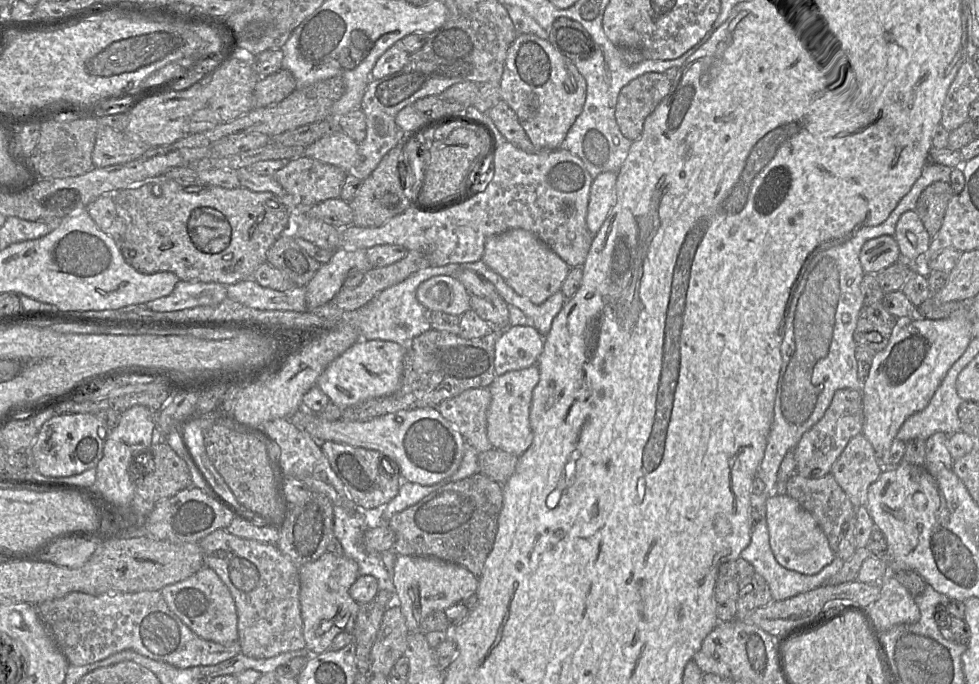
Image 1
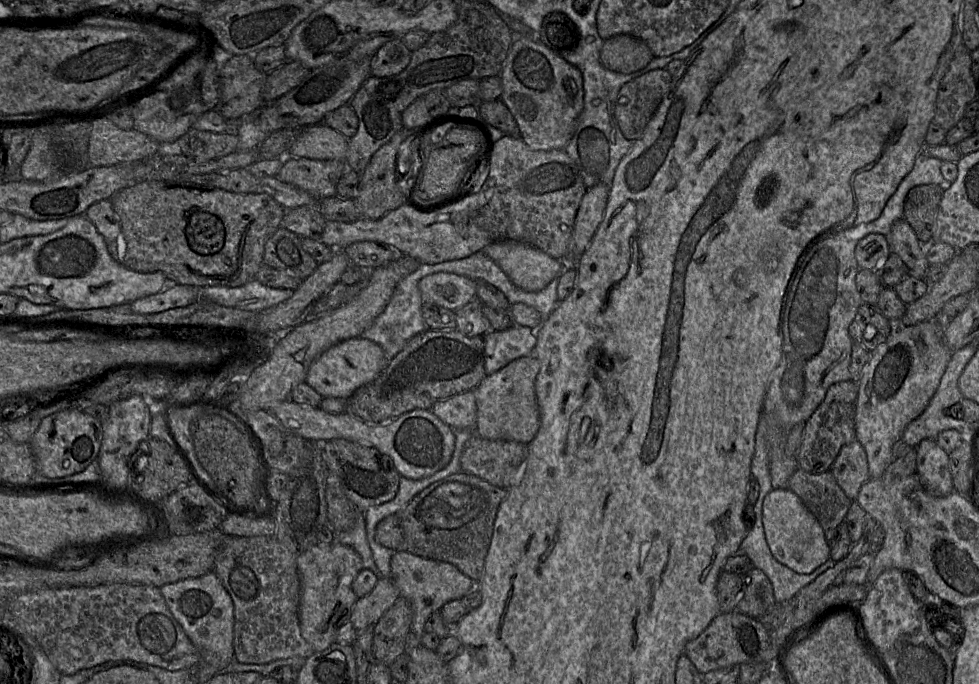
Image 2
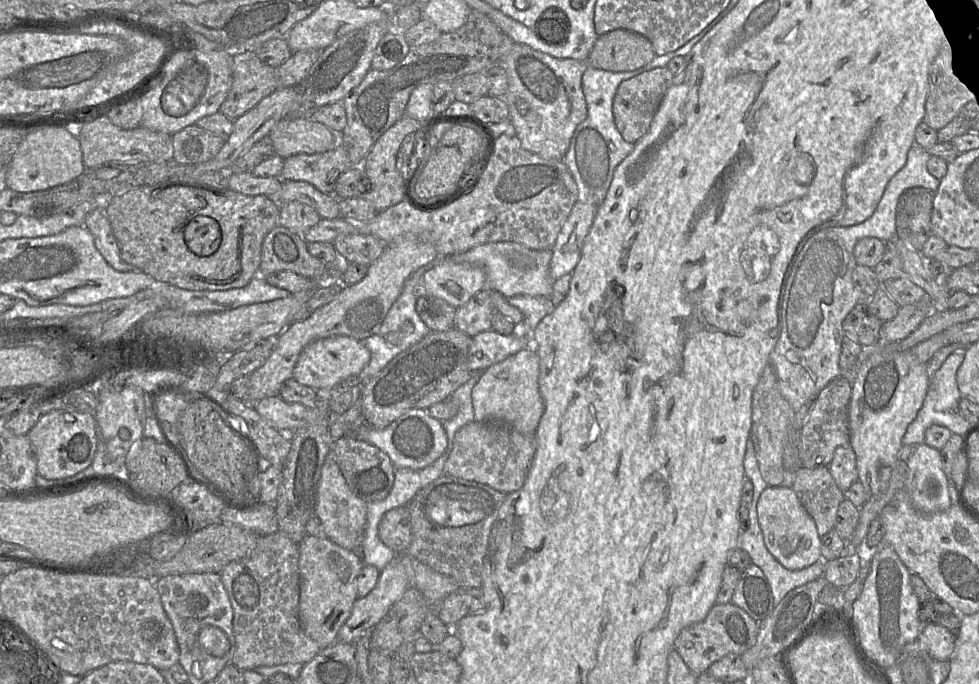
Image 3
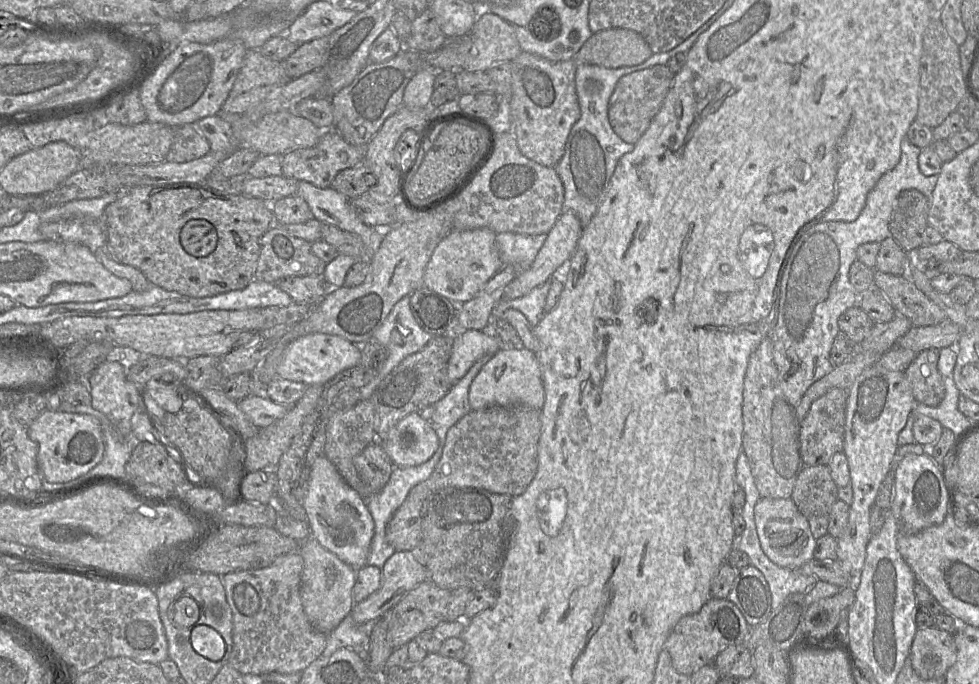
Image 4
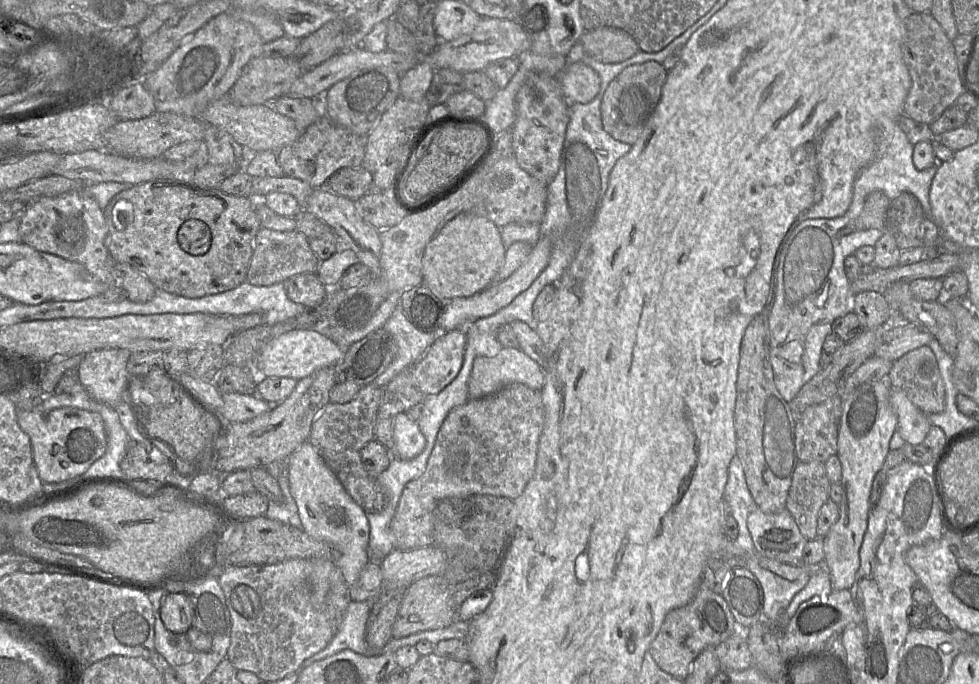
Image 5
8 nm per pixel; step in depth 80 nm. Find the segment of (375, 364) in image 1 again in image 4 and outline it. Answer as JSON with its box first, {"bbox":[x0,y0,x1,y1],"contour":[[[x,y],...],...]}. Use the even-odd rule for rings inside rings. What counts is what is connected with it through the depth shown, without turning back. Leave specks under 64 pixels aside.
{"bbox":[276,333,361,385],"contour":[[[314,333],[291,342],[277,368],[276,378],[302,382],[306,385],[325,385],[338,373],[355,366],[361,359],[360,345],[336,335]]]}

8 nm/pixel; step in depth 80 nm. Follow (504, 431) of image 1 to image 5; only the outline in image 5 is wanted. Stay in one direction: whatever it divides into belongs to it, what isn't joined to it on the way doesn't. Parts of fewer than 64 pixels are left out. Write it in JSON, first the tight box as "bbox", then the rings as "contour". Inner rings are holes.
{"bbox":[468,347,546,399],"contour":[[[503,347],[493,357],[476,357],[468,383],[469,399],[480,399],[491,395],[503,387],[512,384],[524,384],[534,390],[542,390],[546,374],[542,366],[525,354],[520,348]]]}

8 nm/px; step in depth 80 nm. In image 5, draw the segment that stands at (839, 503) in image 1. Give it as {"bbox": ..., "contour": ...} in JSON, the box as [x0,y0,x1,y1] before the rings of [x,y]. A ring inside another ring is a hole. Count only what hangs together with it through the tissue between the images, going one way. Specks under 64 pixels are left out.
{"bbox":[785,462,830,540],"contour":[[[799,462],[796,466],[785,509],[791,513],[807,540],[814,540],[818,536],[818,515],[829,499],[830,486],[823,462]]]}

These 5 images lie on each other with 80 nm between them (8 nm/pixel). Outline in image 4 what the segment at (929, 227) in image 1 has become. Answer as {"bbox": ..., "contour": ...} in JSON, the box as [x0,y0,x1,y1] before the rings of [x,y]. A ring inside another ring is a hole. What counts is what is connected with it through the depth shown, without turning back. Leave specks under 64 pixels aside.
{"bbox":[889,189,929,253],"contour":[[[915,189],[901,191],[894,201],[889,230],[906,253],[923,245],[929,208],[929,198]]]}

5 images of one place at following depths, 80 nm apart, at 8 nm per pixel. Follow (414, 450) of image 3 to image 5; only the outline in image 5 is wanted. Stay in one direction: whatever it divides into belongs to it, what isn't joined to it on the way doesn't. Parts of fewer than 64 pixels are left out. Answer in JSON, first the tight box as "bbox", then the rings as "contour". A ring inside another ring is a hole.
{"bbox":[392,413,426,460],"contour":[[[400,413],[393,420],[392,456],[409,460],[418,456],[426,447],[426,438],[417,421],[410,419],[406,413]]]}

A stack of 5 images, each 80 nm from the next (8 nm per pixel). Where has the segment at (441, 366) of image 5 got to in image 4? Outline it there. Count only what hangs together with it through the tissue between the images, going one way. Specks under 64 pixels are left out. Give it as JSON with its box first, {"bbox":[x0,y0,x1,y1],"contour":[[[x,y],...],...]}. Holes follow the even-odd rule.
{"bbox":[448,330,503,383],"contour":[[[454,330],[454,340],[448,361],[448,378],[456,383],[479,359],[494,355],[503,344],[495,335],[479,330]]]}

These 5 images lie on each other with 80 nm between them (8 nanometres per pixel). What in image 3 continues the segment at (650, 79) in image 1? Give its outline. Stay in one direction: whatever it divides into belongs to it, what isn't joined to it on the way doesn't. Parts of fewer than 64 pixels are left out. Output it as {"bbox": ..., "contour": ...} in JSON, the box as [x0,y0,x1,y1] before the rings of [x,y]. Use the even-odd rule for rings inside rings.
{"bbox":[612,66,673,144],"contour":[[[665,66],[642,72],[620,83],[613,99],[612,111],[615,125],[626,142],[635,144],[648,132],[673,79],[673,73]]]}

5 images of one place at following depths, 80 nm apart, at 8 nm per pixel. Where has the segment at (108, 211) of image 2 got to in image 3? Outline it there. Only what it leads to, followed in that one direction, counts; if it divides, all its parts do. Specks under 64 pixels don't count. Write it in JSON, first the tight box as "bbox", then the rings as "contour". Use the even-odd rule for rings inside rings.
{"bbox":[83,208,136,272],"contour":[[[103,208],[90,211],[84,220],[83,226],[92,234],[97,250],[111,267],[120,272],[136,269],[121,258],[119,245]]]}

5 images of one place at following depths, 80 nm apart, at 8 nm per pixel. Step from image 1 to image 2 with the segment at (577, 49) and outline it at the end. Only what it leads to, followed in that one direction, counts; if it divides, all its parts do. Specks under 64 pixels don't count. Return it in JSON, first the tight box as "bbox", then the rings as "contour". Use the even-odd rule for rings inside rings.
{"bbox":[538,12,579,53],"contour":[[[552,12],[543,19],[538,40],[556,53],[573,49],[579,40],[579,30],[563,12]]]}

